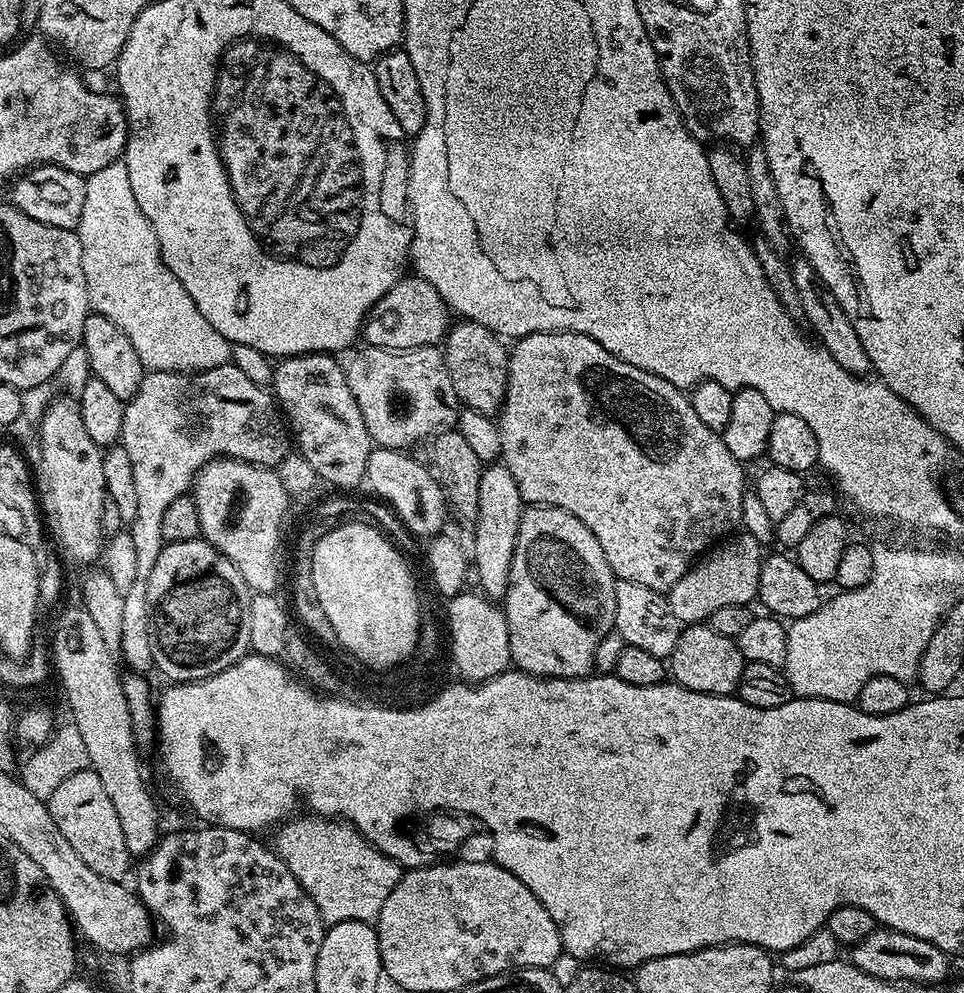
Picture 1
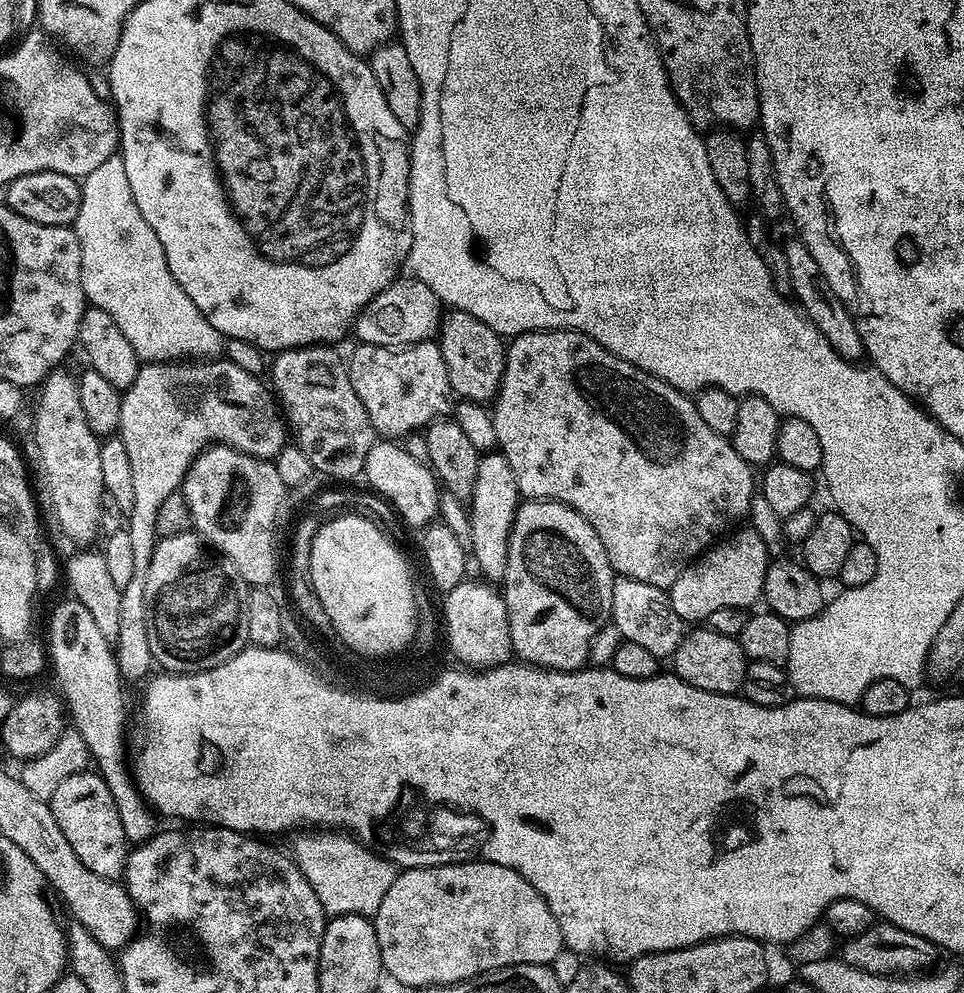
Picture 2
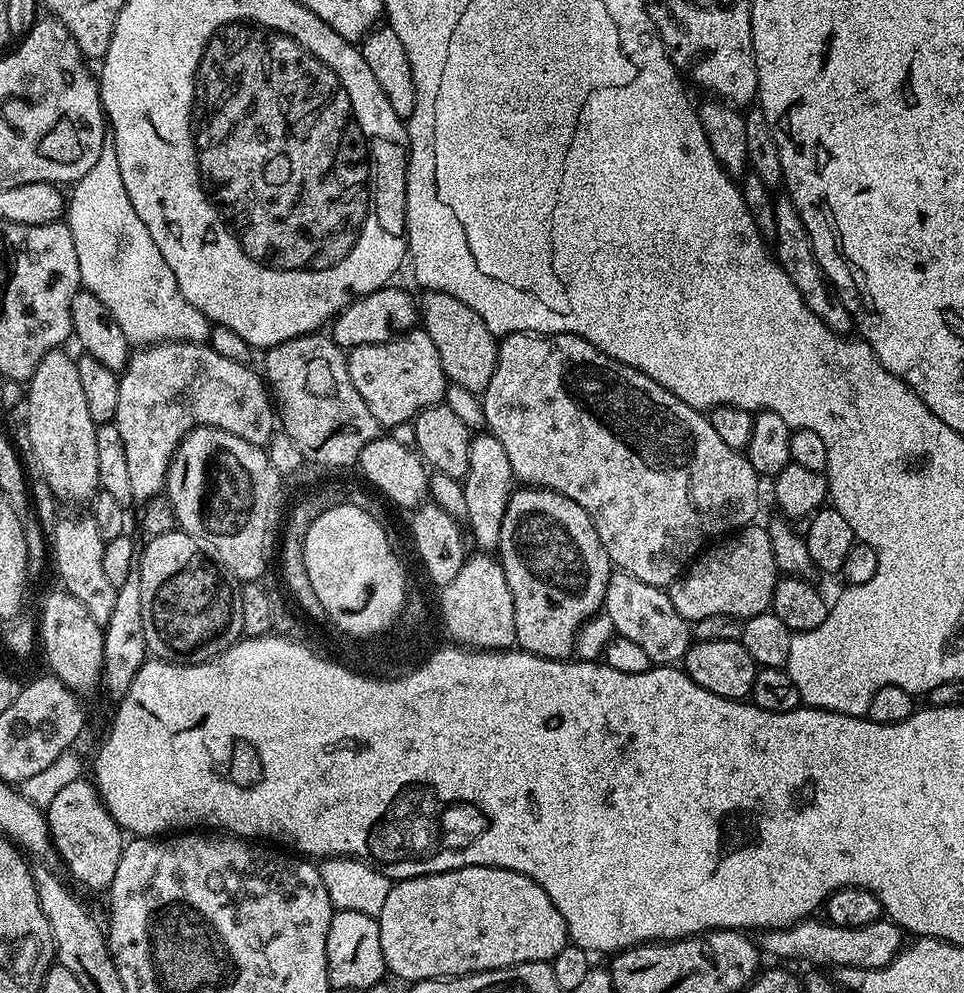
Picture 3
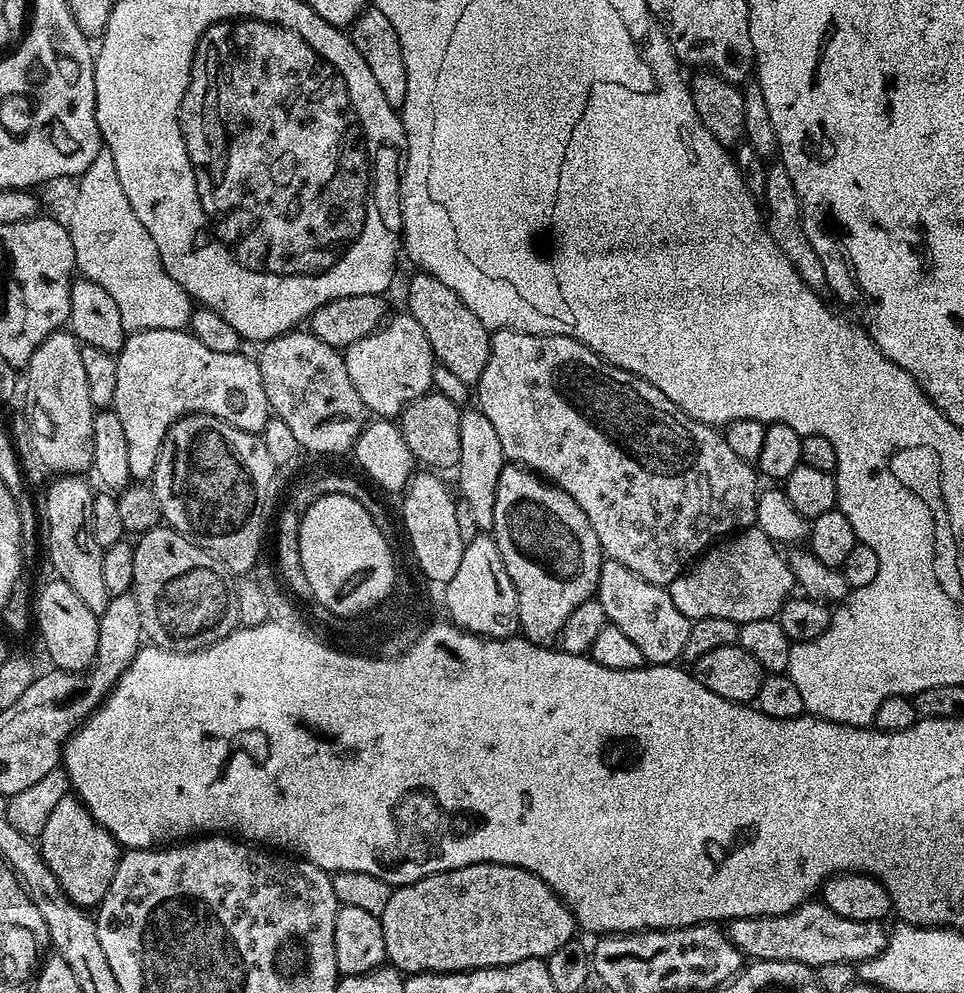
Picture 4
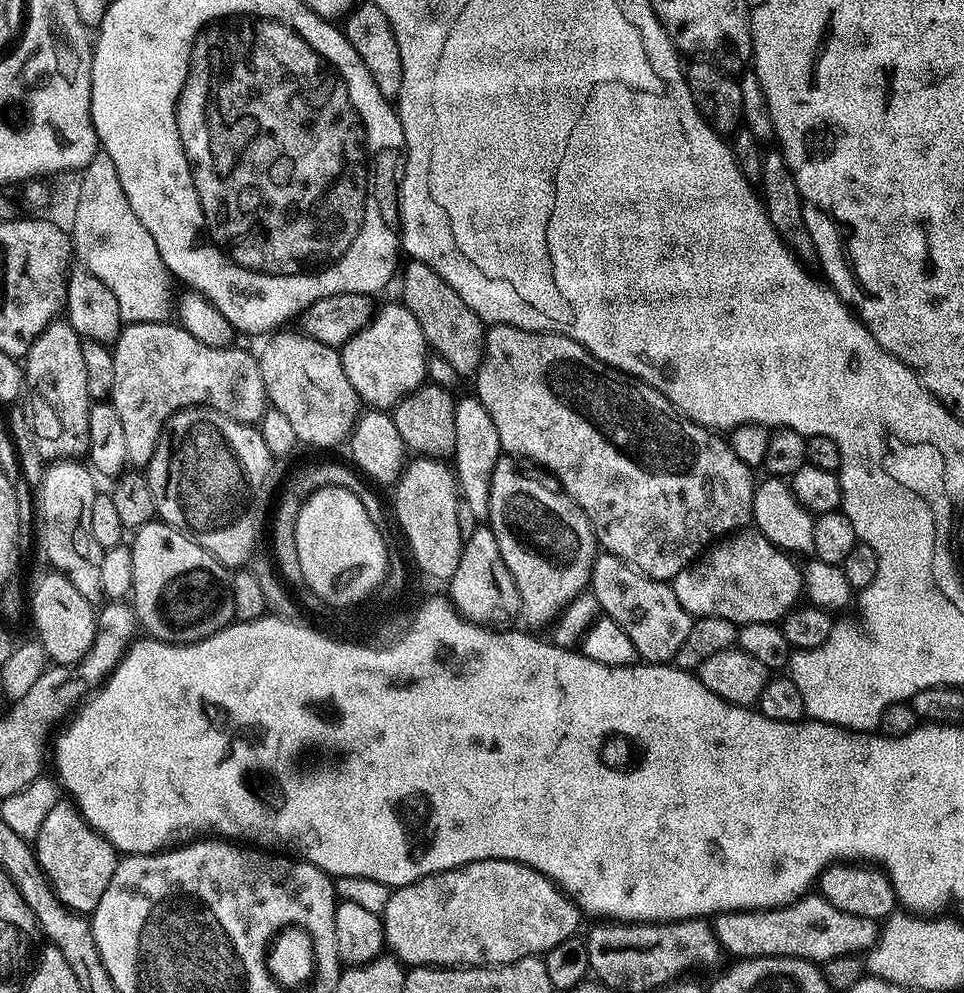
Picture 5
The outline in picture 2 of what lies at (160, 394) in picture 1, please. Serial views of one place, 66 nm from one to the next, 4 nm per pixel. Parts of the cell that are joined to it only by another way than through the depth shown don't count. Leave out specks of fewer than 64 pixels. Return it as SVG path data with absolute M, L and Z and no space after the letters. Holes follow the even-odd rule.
M183 358L167 362L141 363L134 382L123 389L118 434L122 442L126 442L134 482L134 510L126 516L126 530L130 534L134 554L134 575L130 577L130 582L126 582L126 586L120 589L122 611L114 651L120 679L129 685L136 684L139 680L147 681L153 671L151 668L154 668L150 634L146 630L146 570L150 570L150 558L154 554L158 539L154 526L158 506L162 506L162 501L170 498L170 494L181 487L189 465L209 442L227 444L230 448L257 456L259 460L272 460L284 449L286 424L269 385L264 385L262 381L260 376L251 376L246 370L242 370L242 366L234 366L227 358L212 358L207 362Z

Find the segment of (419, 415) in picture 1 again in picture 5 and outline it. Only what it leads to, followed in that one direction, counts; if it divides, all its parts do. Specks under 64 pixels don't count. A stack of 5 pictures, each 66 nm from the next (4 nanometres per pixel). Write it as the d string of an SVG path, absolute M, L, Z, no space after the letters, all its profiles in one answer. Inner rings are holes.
M402 302L384 304L375 309L364 328L354 334L339 349L342 369L357 392L359 399L369 409L388 410L406 394L425 383L428 371L429 346L418 326L418 318Z

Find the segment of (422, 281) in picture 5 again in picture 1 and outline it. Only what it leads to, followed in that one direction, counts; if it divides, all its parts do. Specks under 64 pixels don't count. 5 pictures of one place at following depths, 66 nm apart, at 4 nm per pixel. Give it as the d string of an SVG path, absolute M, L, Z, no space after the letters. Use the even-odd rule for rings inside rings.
M461 319L456 323L449 327L448 334L442 341L444 361L448 367L450 382L454 386L454 394L464 408L473 408L482 414L495 417L504 405L509 345L478 322Z

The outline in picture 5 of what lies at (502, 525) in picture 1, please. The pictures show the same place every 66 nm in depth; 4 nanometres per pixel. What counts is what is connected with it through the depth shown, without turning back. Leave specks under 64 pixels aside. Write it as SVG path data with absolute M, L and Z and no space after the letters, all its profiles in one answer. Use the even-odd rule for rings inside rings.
M474 394L460 396L454 406L454 471L463 503L480 518L487 517L490 502L490 478L494 474L494 466L500 461L502 449L498 442L498 429L494 426L494 418L482 406L482 402Z

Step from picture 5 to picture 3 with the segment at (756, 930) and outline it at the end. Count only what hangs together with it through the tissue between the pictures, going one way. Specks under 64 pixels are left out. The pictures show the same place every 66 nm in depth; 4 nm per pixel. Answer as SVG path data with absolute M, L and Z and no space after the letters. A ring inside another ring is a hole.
M809 918L800 921L799 924L792 924L788 928L774 928L763 933L764 937L759 937L758 944L765 953L777 956L777 961L788 962L784 960L809 960L812 966L828 966L832 964L836 968L845 968L846 966L858 966L859 968L881 968L890 963L893 958L900 953L900 949L905 947L906 933L903 928L892 923L887 918L881 918L870 922L866 926L851 928L850 926L838 926L831 922L825 922L823 919Z

